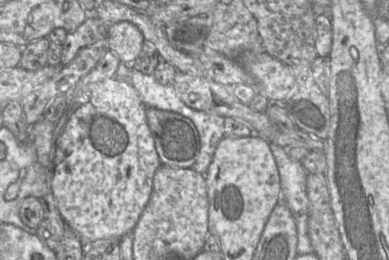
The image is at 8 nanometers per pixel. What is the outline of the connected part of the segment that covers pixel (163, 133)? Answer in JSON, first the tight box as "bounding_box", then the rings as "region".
{"bounding_box":[146,107,200,169],"region":[[[146,107],[146,118],[162,166],[191,169],[200,151],[194,123],[175,112]]]}

